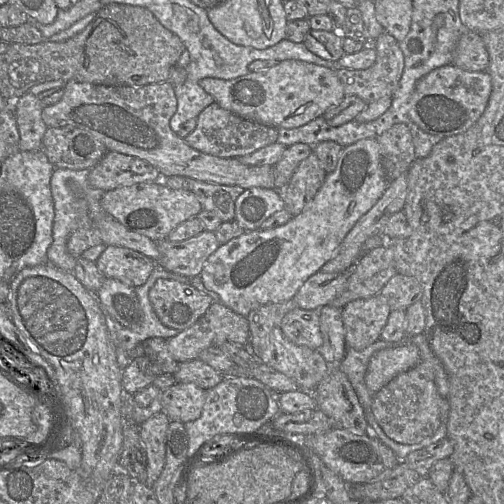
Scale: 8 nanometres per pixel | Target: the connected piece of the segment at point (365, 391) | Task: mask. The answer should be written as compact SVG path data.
M378 339L363 350L347 349L343 360L339 363L340 370L346 374L356 395L359 395L363 405L364 415L371 426L378 424L371 410L374 393L365 384L365 374L372 355L392 343Z

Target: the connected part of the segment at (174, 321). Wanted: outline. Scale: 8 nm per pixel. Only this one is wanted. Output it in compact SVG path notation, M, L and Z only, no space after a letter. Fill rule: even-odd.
M158 279L149 291L149 300L162 324L179 331L197 322L214 301L211 296L199 291L191 284L171 279Z

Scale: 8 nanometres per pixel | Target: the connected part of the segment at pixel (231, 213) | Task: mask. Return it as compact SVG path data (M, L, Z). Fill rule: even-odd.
M187 178L188 189L199 199L202 209L214 212L222 222L235 219L235 202L244 188Z

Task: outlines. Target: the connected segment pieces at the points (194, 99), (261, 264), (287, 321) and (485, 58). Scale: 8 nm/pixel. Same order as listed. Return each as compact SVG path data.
M187 79L182 85L174 87L177 109L170 120L170 128L177 132L183 123L197 118L199 114L214 102L213 96L207 93L194 79Z
M377 138L361 139L351 145L343 147L335 169L327 174L322 186L320 187L316 195L298 215L292 217L287 223L278 227L266 230L258 229L254 231L244 231L240 236L231 239L227 243L220 244L216 251L212 253L204 263L202 271L200 273L200 279L207 289L215 292L218 295L218 301L222 302L231 310L244 317L246 317L250 313L250 311L259 307L260 305L267 303L284 302L294 298L303 283L311 275L320 271L321 267L334 256L347 233L352 229L359 218L366 212L368 212L377 202L377 200L382 196L388 183L389 180L382 165L381 150Z
M296 307L287 312L281 320L281 330L288 340L297 345L319 350L323 343L317 310Z
M467 31L454 49L452 64L468 71L485 71L489 66L489 54L482 35Z

